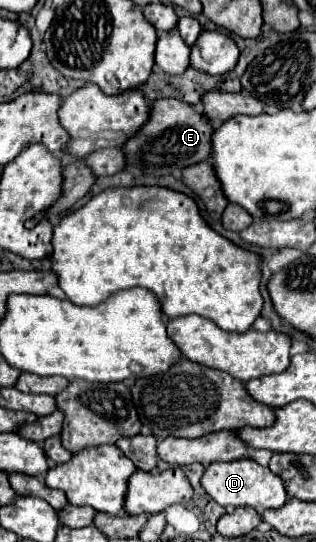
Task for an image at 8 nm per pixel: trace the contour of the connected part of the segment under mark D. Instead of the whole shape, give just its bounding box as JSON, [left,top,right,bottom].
[201,459,287,513]

